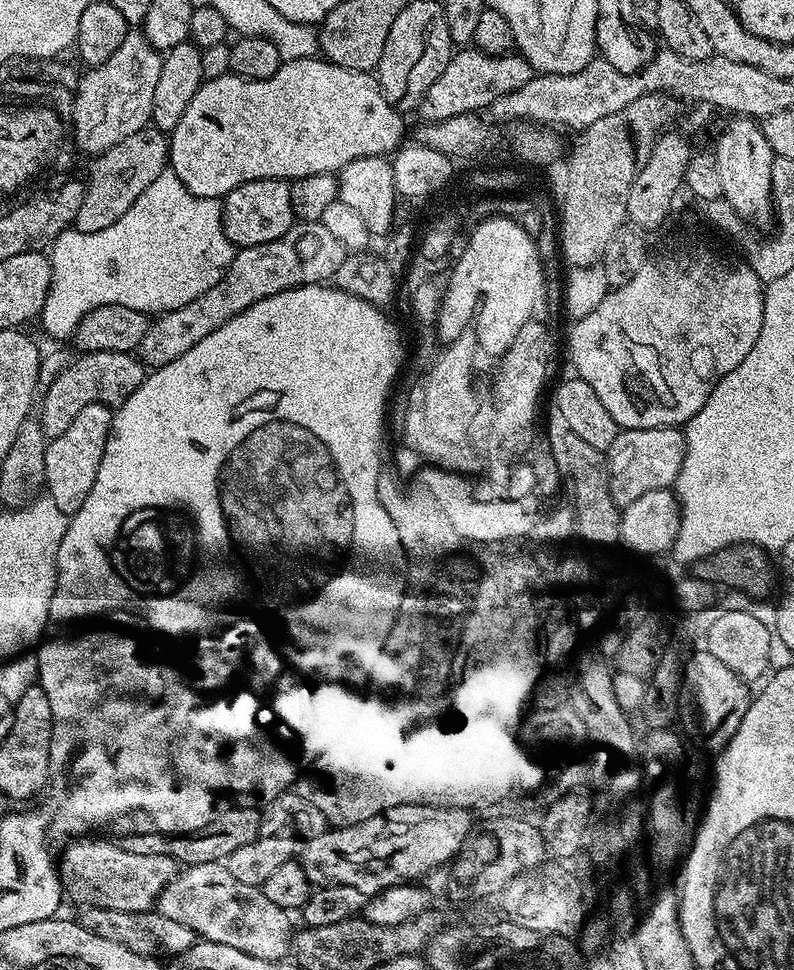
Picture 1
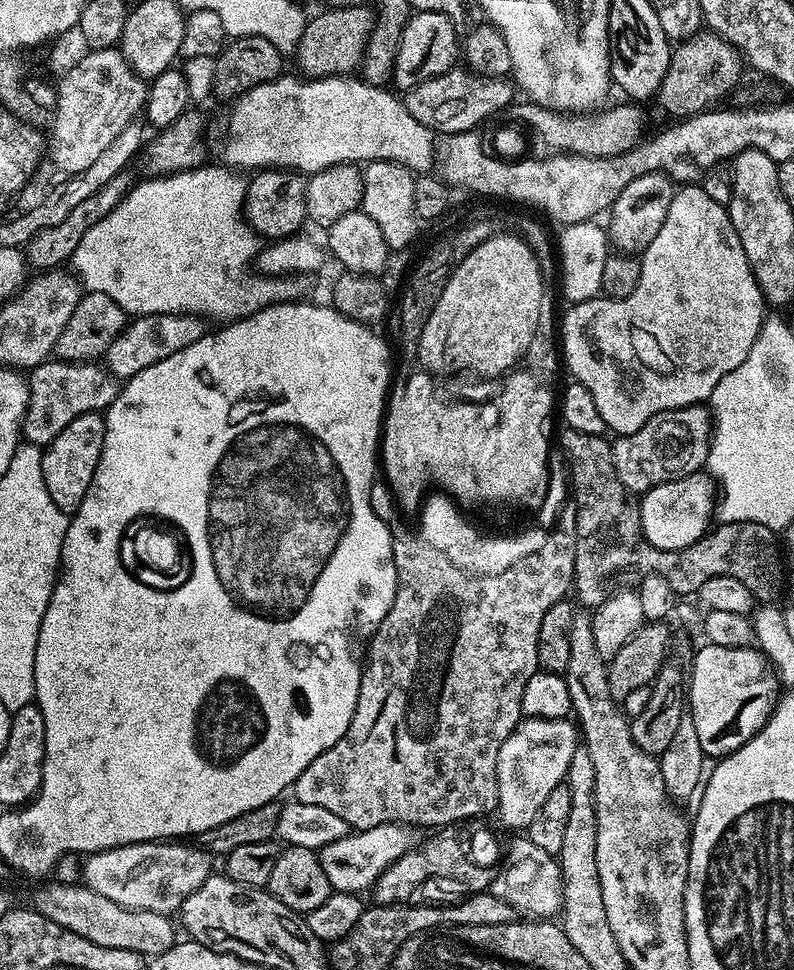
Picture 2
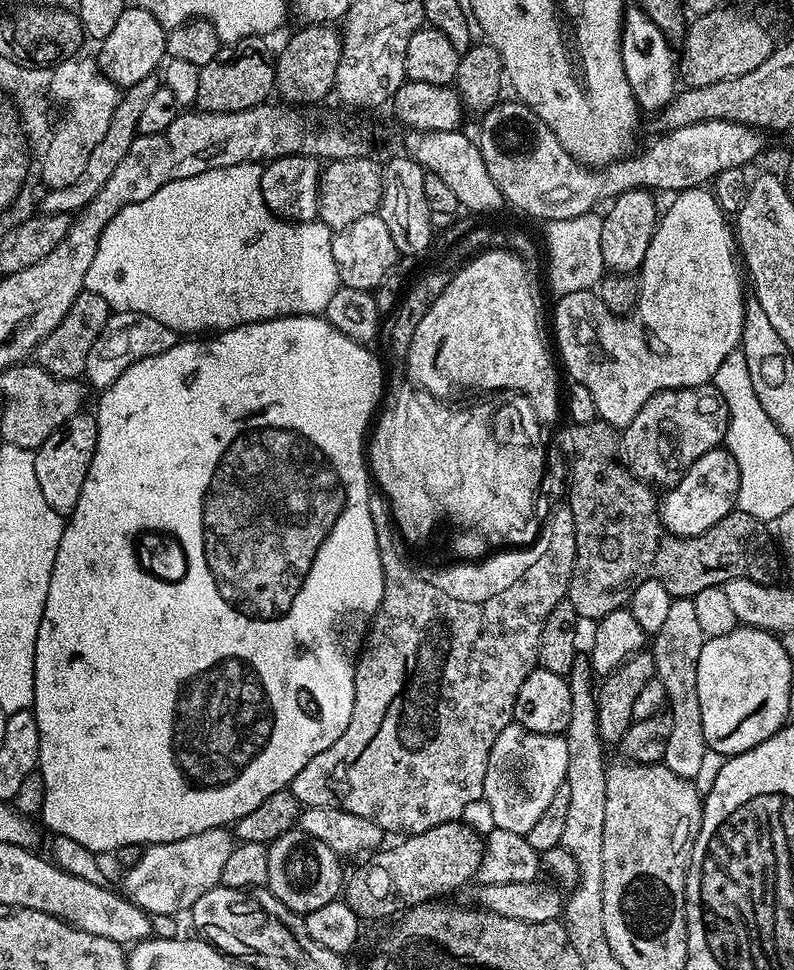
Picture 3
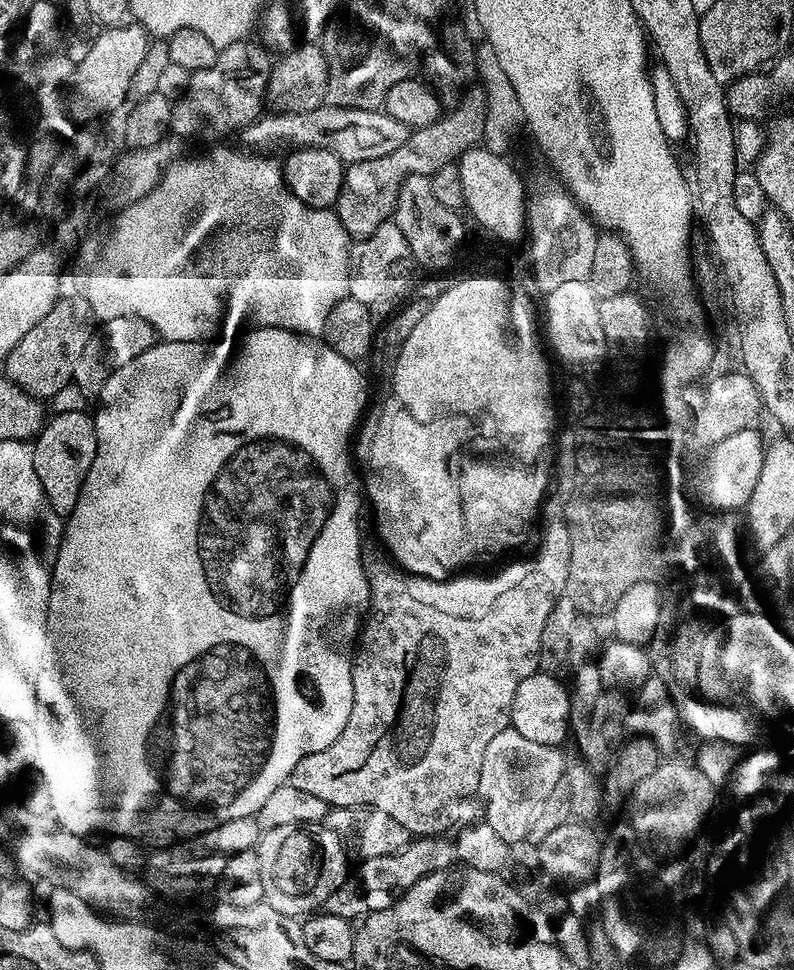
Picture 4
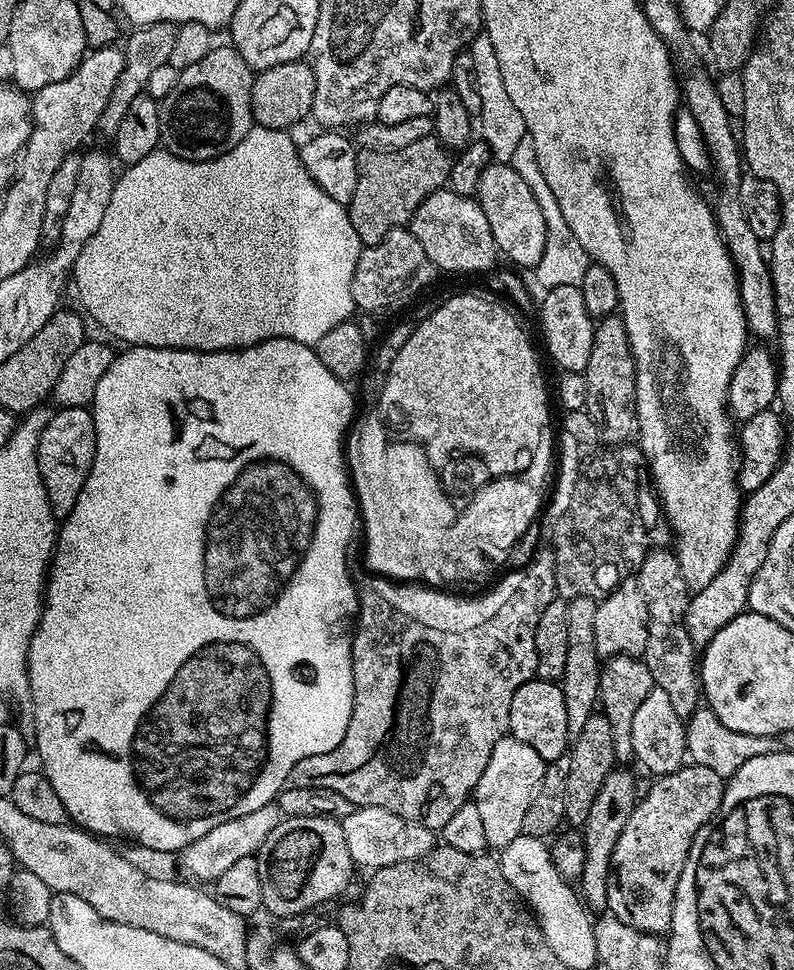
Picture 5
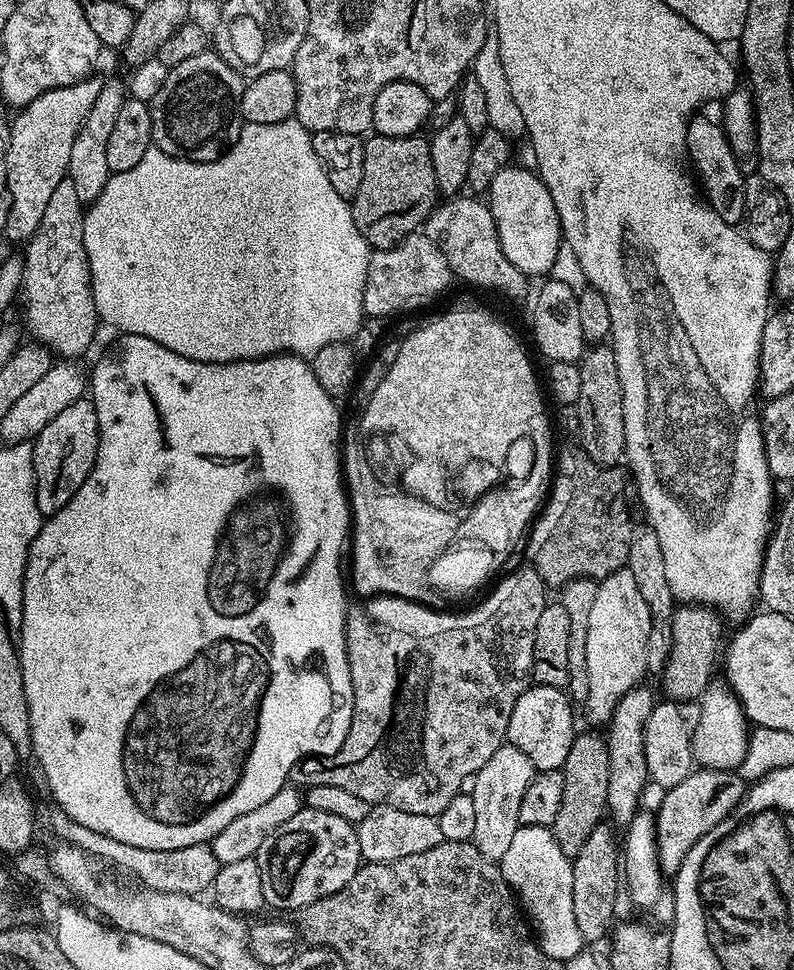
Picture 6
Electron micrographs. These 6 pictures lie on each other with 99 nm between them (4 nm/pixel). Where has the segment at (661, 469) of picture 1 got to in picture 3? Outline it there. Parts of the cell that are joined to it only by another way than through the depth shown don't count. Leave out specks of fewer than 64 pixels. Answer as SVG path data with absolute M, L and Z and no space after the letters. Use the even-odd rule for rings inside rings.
M715 387L671 388L651 396L646 406L642 406L638 414L634 414L634 422L622 429L622 463L636 479L649 486L671 486L679 482L680 477L696 459L707 451L721 447L727 432L728 407L724 405L724 399Z

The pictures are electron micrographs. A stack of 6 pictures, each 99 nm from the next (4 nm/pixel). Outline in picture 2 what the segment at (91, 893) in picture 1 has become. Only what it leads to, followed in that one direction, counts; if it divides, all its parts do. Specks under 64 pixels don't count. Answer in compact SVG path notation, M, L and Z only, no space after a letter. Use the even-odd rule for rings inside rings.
M192 842L127 844L91 853L85 860L85 888L110 898L110 902L118 902L118 906L165 914L179 913L182 902L214 872L213 857Z

